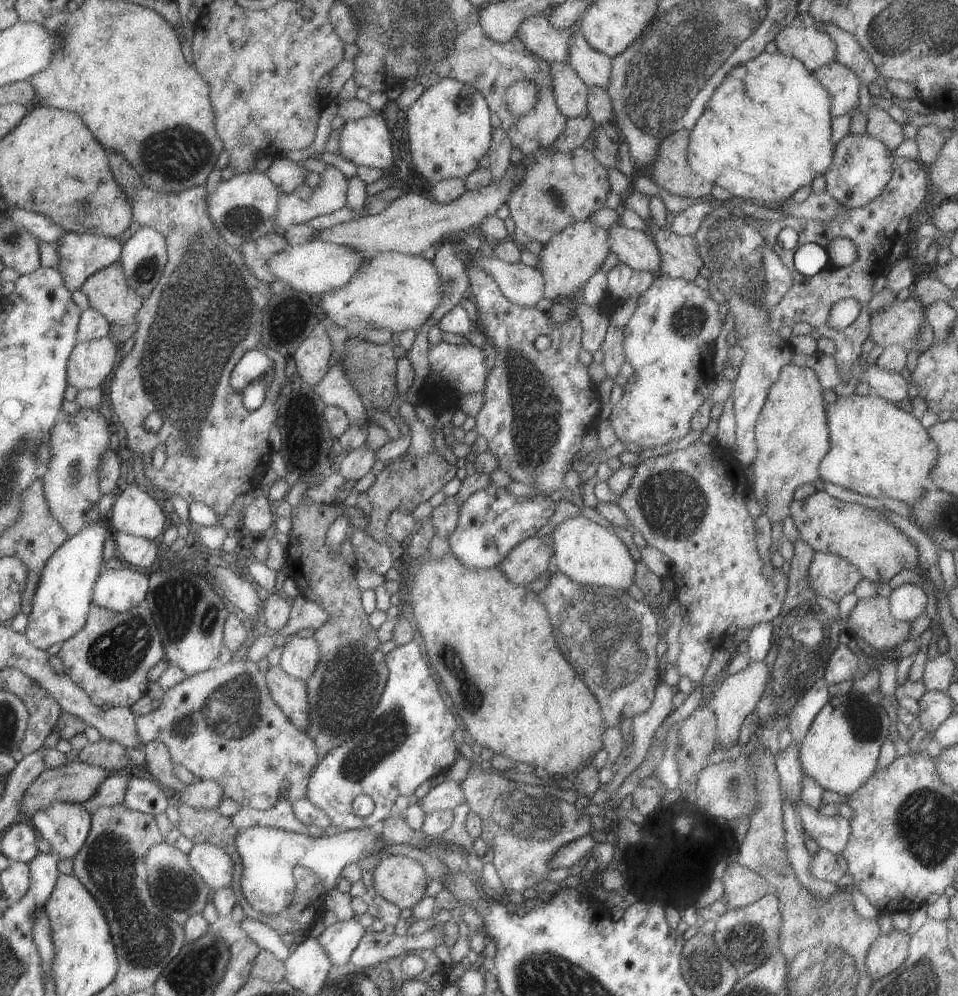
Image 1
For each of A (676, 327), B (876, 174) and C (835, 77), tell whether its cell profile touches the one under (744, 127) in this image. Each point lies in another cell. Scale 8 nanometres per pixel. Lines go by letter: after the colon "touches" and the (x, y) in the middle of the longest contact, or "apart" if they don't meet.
A: apart
B: touches (830, 163)
C: touches (825, 90)

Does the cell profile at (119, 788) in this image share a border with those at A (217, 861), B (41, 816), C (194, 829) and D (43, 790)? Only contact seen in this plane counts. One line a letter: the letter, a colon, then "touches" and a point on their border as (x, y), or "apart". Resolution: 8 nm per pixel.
A: apart
B: touches (87, 809)
C: apart
D: touches (97, 790)

